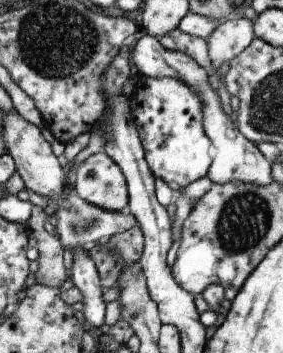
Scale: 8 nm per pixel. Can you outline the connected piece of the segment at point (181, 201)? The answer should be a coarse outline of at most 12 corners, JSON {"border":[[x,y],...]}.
{"border":[[207,175],[176,194],[170,239],[181,235],[181,223],[195,201],[212,185]]}

